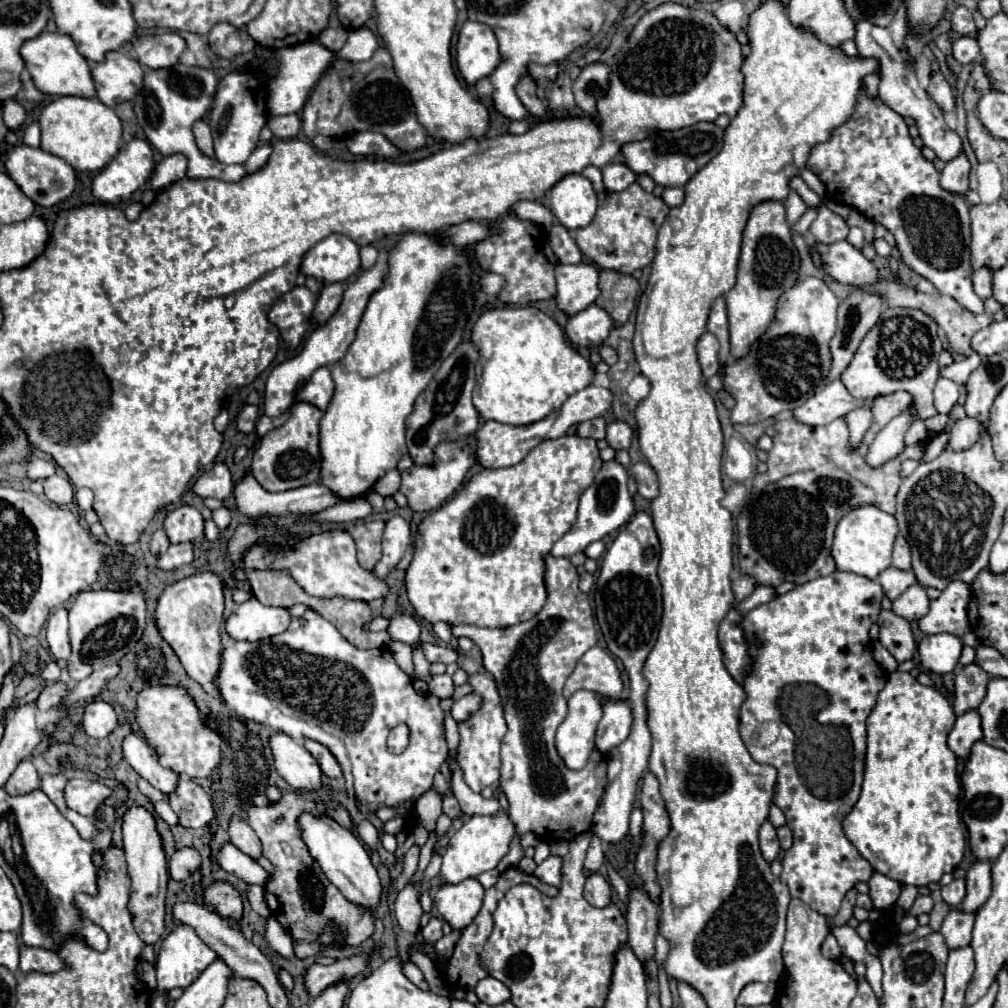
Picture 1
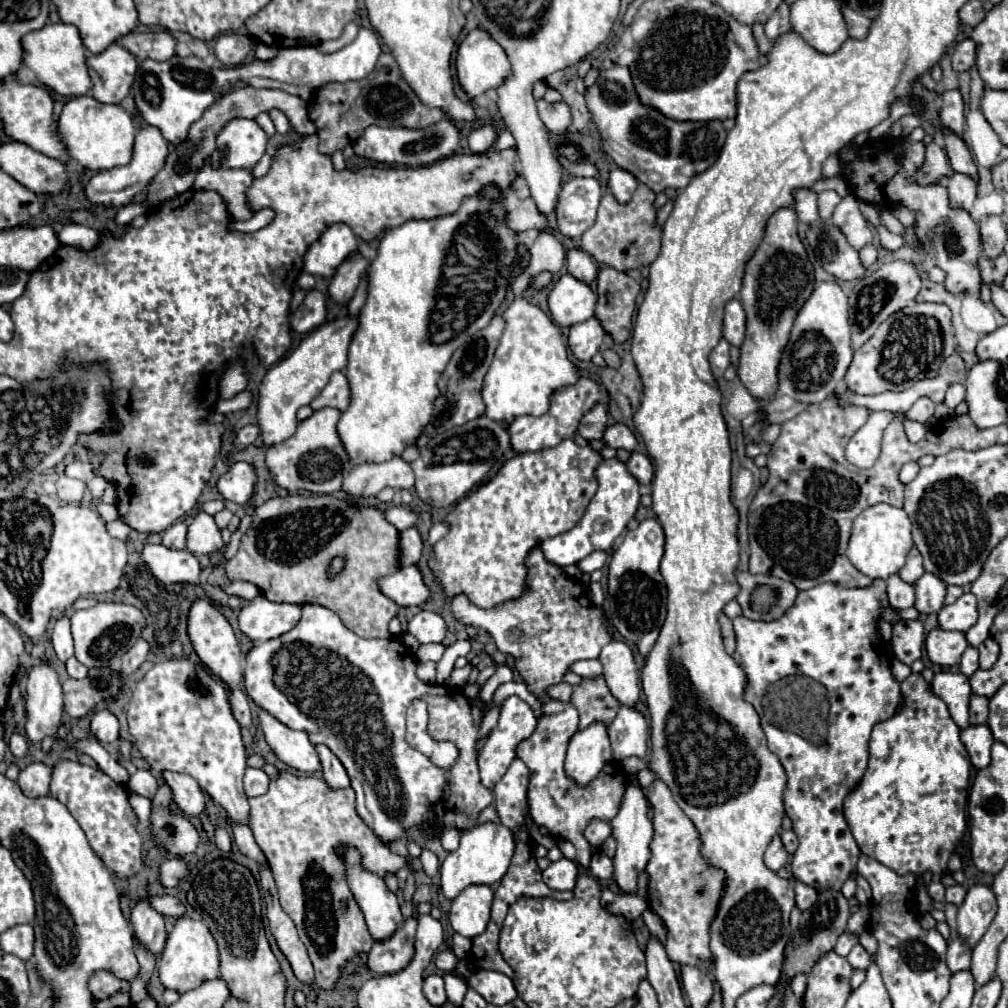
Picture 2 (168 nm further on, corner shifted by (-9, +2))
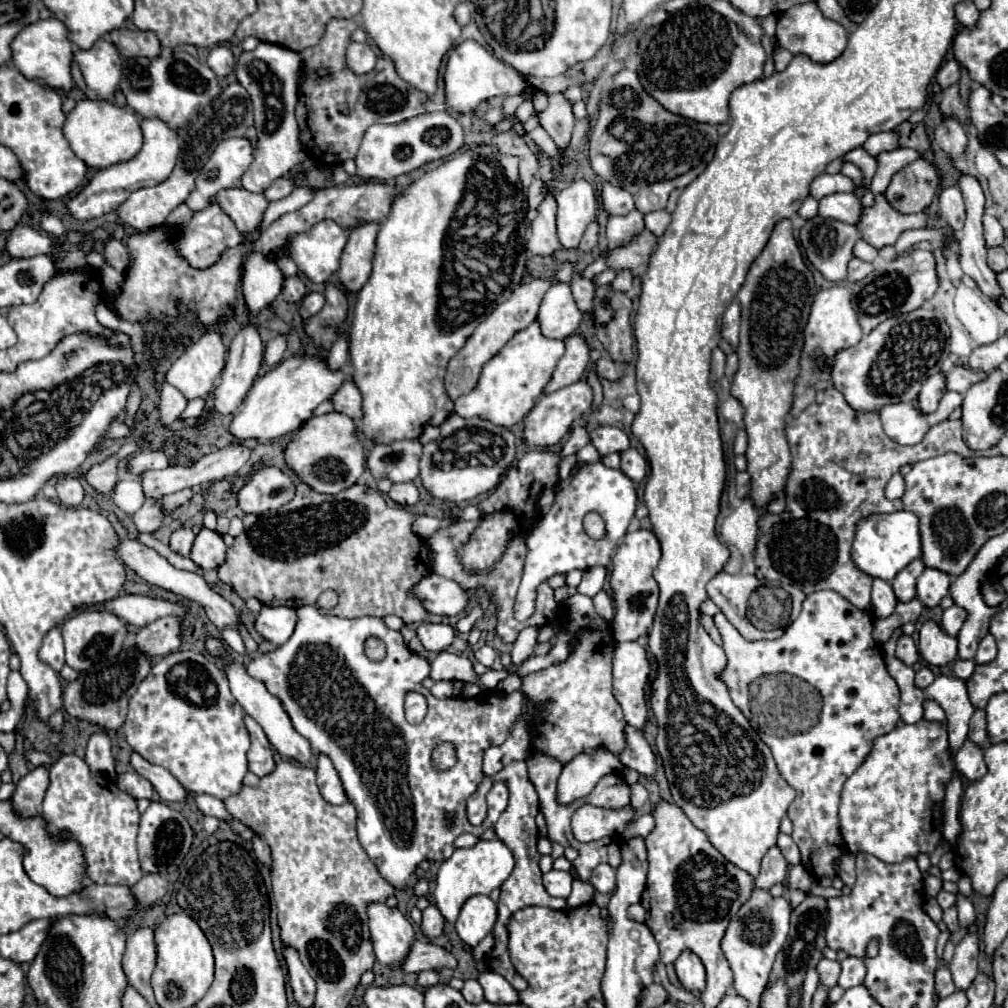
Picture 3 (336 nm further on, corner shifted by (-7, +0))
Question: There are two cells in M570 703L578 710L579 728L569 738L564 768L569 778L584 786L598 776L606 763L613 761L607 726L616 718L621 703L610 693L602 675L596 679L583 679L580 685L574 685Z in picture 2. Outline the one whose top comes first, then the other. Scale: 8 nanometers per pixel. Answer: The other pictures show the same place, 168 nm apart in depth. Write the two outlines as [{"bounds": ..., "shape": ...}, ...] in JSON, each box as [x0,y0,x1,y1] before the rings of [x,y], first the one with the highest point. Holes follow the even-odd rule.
[{"bounds":[570,675,621,729],"shape":[[[602,675],[596,679],[583,679],[580,685],[574,685],[570,703],[578,710],[580,729],[594,721],[608,726],[616,718],[621,705],[610,693]]]},{"bounds":[565,721,613,786],"shape":[[[594,721],[590,725],[578,728],[576,733],[569,738],[567,750],[565,754],[565,771],[569,778],[572,778],[584,786],[592,782],[600,773],[606,763],[613,761],[613,753],[607,732],[606,724],[601,721]]]}]

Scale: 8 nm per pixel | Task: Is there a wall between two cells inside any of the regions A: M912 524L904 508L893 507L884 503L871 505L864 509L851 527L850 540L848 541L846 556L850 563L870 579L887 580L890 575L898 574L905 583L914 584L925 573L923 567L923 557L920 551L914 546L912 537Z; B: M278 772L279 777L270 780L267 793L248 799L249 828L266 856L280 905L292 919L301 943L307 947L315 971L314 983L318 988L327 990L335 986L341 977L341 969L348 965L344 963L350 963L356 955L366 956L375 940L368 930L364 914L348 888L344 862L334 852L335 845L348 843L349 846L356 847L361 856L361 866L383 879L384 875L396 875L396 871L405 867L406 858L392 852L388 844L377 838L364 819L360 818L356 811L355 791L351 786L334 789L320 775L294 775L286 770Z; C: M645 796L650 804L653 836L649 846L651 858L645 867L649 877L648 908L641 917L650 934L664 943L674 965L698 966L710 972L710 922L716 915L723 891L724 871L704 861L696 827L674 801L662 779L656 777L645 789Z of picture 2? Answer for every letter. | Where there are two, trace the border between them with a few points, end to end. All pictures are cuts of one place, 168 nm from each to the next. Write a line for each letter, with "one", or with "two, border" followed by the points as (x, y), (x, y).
A: two, border (913, 545), (906, 553), (904, 563), (897, 573)
B: one
C: two, border (648, 907), (659, 917), (667, 930), (665, 944)

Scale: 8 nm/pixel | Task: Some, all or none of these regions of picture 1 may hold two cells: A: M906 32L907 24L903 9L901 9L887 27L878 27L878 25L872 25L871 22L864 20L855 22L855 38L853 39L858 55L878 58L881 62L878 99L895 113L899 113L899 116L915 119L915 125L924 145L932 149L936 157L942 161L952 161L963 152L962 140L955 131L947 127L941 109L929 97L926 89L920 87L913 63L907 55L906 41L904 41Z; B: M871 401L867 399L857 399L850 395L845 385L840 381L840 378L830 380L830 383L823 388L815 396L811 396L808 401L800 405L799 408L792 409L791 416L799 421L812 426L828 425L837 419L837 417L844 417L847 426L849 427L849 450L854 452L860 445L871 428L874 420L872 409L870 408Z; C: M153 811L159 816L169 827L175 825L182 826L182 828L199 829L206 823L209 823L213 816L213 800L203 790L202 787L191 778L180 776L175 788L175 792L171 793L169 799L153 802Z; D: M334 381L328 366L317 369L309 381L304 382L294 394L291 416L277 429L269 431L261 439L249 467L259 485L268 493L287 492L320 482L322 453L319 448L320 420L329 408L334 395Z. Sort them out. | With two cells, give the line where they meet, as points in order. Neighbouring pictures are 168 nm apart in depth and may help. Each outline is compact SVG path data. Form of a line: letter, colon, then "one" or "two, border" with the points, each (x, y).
A: one
B: two, border (869, 407), (854, 408), (843, 416)
C: two, border (169, 799), (173, 812), (178, 824)
D: two, border (294, 404), (296, 402), (307, 402), (324, 411)

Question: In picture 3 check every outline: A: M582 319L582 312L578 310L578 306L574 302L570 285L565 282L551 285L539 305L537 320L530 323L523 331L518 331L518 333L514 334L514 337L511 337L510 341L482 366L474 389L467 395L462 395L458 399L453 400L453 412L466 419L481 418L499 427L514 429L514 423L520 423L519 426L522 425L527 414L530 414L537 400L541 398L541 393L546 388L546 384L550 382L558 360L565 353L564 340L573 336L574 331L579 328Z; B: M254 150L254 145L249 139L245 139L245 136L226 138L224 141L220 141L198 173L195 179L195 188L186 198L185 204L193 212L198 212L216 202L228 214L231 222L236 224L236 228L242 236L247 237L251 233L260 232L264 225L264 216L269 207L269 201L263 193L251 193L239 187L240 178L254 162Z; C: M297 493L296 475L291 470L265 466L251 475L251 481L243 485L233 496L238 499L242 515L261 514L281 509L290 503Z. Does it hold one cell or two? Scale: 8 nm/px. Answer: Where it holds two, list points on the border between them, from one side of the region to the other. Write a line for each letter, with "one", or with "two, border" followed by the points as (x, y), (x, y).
A: two, border (537, 319), (540, 331), (545, 336), (563, 340)
B: two, border (238, 186), (222, 189), (214, 197), (215, 201)
C: one

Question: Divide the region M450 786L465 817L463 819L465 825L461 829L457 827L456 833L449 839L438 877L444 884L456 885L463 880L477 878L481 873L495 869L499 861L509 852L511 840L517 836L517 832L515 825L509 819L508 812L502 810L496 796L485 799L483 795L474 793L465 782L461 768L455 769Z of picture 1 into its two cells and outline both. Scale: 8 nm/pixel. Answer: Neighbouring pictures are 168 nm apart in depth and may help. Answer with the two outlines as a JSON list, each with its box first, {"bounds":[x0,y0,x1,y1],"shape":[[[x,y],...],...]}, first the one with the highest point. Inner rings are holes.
[{"bounds":[450,767,502,817],"shape":[[[457,767],[450,781],[453,795],[457,799],[463,817],[472,817],[473,815],[496,815],[502,811],[496,796],[490,798],[483,797],[479,793],[474,793],[465,782],[464,772]]]},{"bounds":[439,810,517,885],"shape":[[[502,810],[496,815],[473,815],[465,817],[465,825],[452,835],[442,857],[439,878],[444,884],[456,885],[469,878],[477,878],[481,873],[497,867],[499,861],[509,852],[511,840],[517,836],[515,825],[508,812]]]}]

